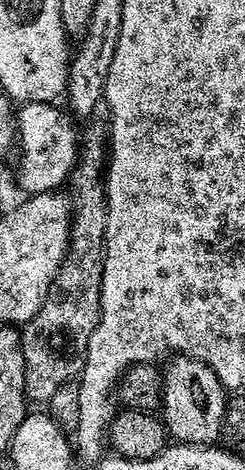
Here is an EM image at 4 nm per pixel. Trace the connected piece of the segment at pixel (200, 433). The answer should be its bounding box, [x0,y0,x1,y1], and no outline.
[161,355,227,445]

